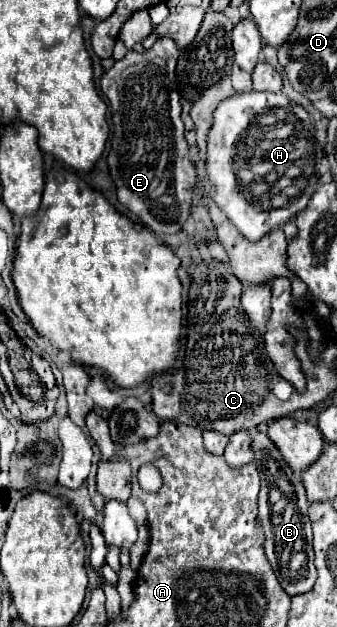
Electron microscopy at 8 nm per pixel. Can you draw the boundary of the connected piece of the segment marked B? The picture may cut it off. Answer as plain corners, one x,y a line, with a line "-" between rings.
257,431
251,433
251,451
255,455
255,463
261,477
259,491
259,525
265,533
265,555
277,573
281,587
289,595
305,593
315,583
315,565
313,565
313,545
311,545
311,521
307,517
309,501
305,497
305,489
301,477
297,477
285,459
281,457
275,443
267,437
267,433

